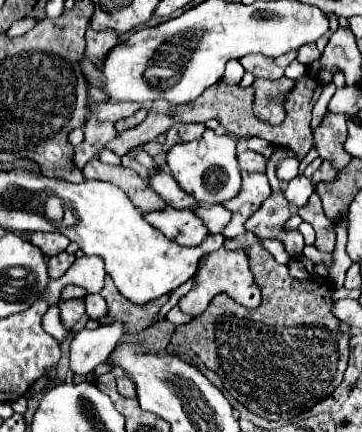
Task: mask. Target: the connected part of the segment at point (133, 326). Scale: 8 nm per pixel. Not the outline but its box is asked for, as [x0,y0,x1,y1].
[100,276,170,334]

